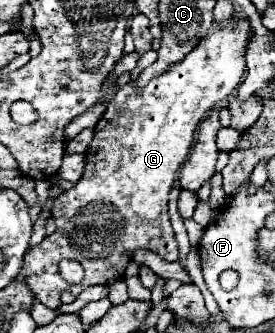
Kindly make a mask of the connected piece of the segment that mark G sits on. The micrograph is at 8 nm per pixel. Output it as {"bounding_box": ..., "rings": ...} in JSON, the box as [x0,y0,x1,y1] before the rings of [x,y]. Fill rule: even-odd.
{"bounding_box":[16,20,246,308],"rings":[[[234,20],[222,28],[214,24],[210,34],[184,60],[152,78],[140,92],[126,84],[114,94],[84,154],[88,164],[82,178],[52,204],[56,232],[26,252],[16,276],[18,282],[30,286],[44,306],[58,308],[58,298],[64,290],[78,296],[88,286],[110,286],[122,280],[138,248],[152,250],[168,262],[178,258],[178,244],[168,216],[168,196],[176,170],[192,148],[200,120],[218,102],[226,100],[244,76],[242,42],[246,42],[246,26],[234,30]],[[62,258],[82,264],[84,280],[80,284],[62,280],[58,270]]]}

